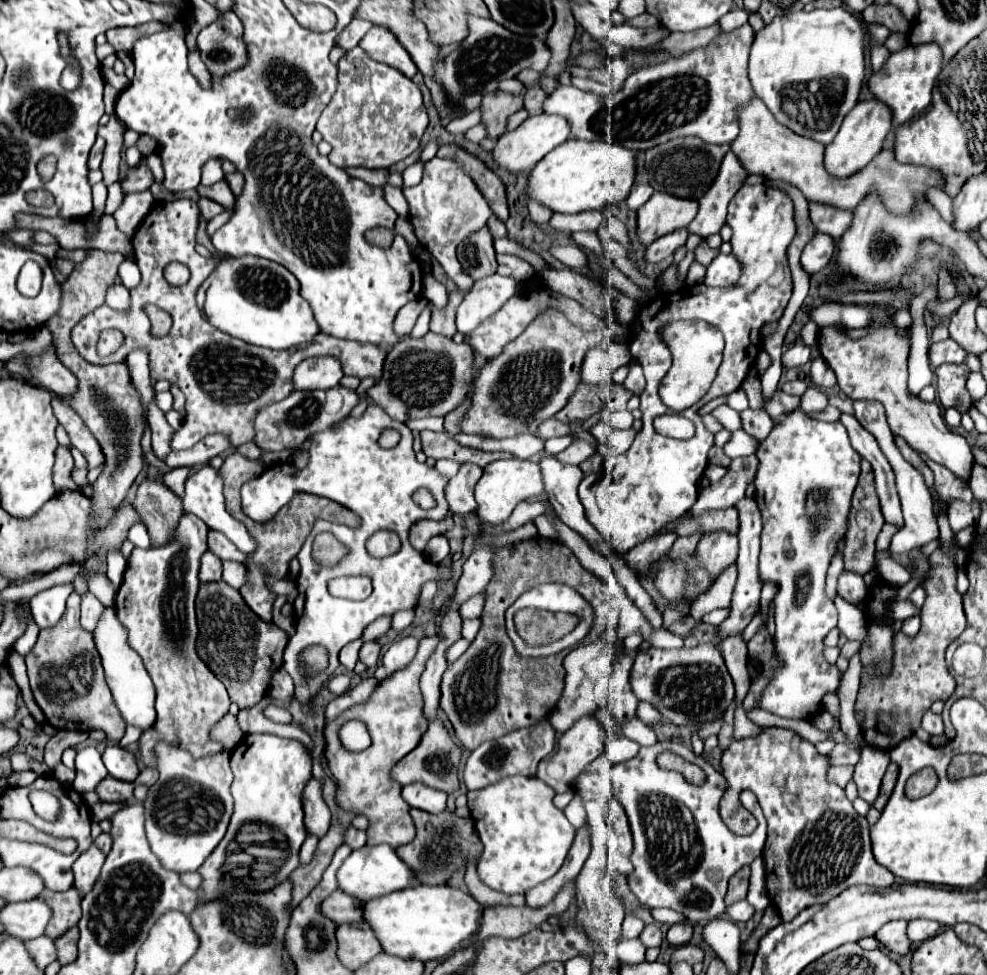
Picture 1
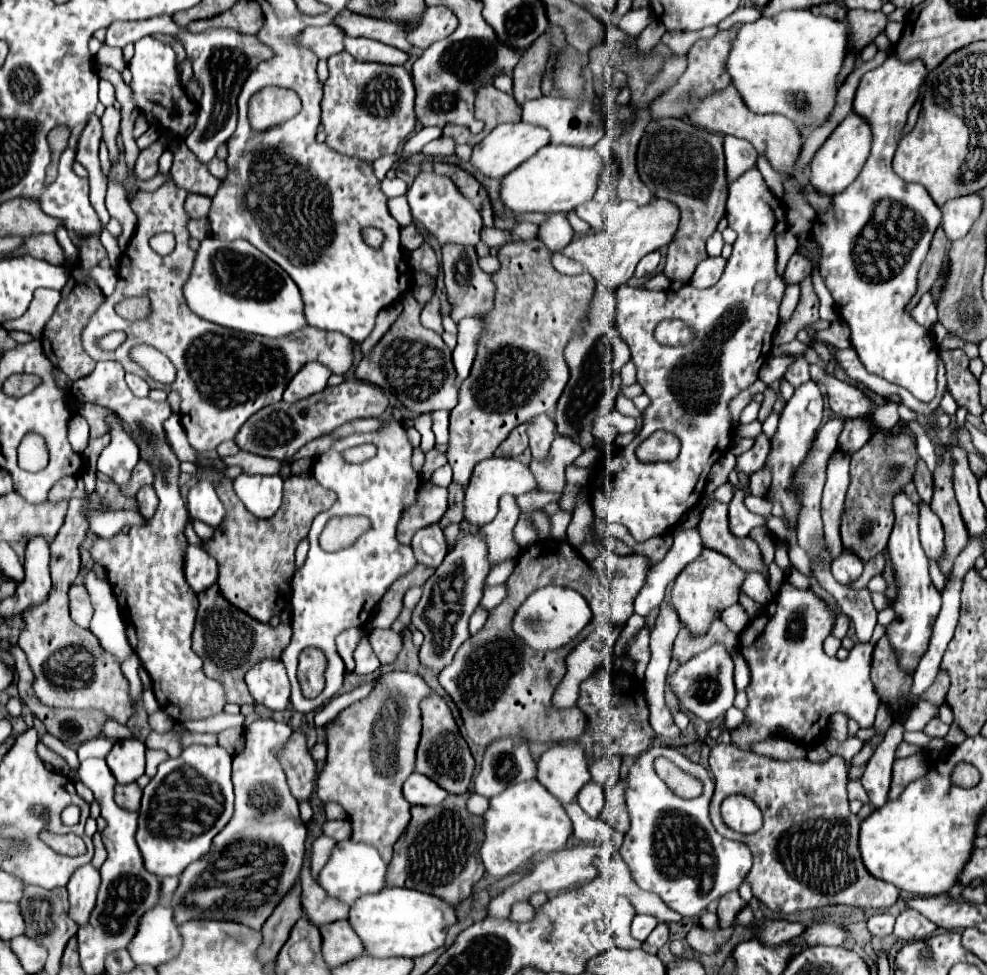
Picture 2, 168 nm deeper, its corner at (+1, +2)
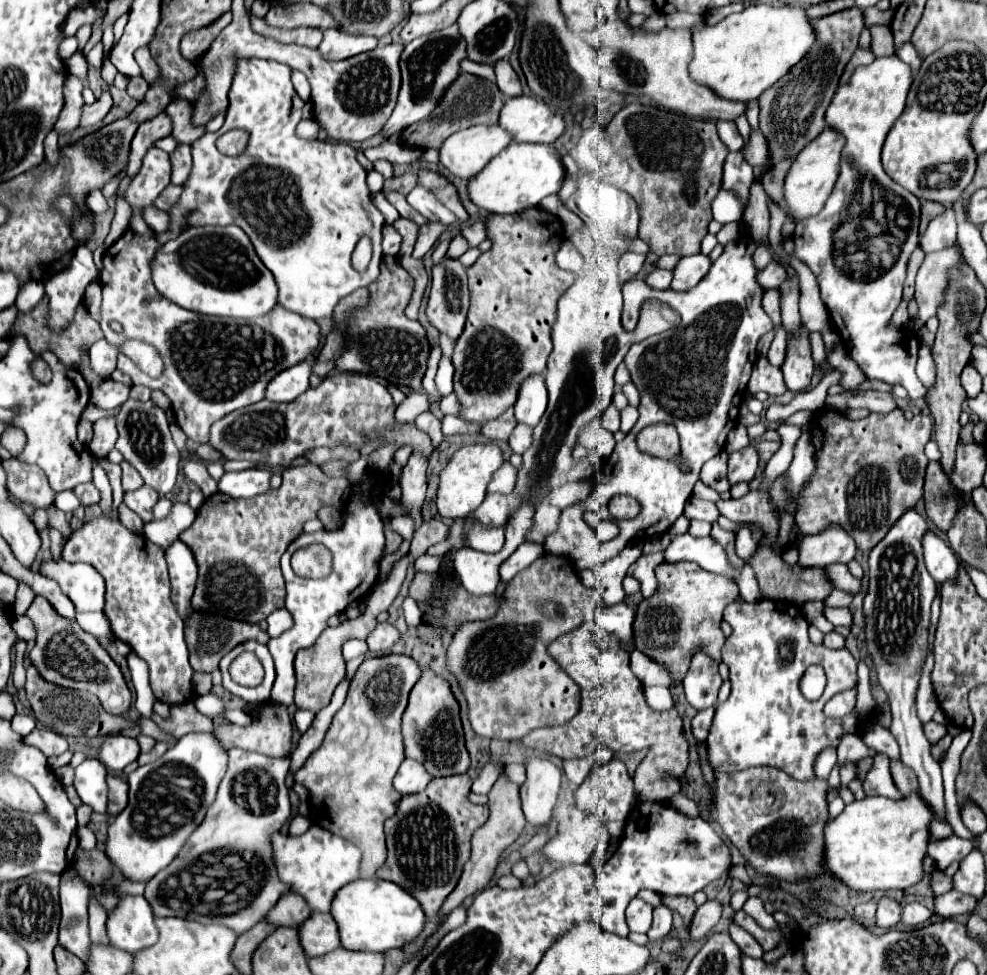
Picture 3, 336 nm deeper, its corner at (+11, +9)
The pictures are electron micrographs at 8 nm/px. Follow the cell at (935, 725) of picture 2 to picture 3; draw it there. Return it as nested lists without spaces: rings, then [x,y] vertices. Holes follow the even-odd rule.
[[[930,721],[930,723],[924,725],[924,733],[926,733],[926,737],[928,737],[930,743],[938,743],[938,741],[946,735],[946,727],[944,727],[944,725],[938,725],[938,723],[934,723],[934,721]]]

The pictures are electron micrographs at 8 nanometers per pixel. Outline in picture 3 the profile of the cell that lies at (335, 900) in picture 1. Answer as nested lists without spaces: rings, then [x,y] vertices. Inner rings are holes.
[[[286,893],[280,897],[280,901],[266,913],[264,921],[274,927],[298,927],[310,917],[310,909],[302,897],[296,897],[296,893]]]

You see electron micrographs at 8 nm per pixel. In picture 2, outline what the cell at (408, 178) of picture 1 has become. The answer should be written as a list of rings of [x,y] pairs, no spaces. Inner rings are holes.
[[[384,178],[384,180],[382,180],[382,190],[384,190],[384,194],[386,194],[388,198],[394,198],[394,196],[406,194],[406,192],[408,192],[408,184],[406,184],[404,180],[400,180],[400,178],[394,178],[394,180]]]

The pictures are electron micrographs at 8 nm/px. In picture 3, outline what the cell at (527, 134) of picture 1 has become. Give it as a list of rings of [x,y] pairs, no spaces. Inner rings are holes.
[[[474,125],[454,133],[440,145],[440,163],[460,179],[472,179],[484,165],[508,147],[512,137],[500,125]]]

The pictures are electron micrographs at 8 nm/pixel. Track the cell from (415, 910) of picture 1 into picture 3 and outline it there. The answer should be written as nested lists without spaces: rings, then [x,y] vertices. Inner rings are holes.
[[[356,879],[350,881],[332,899],[332,917],[338,925],[340,945],[348,951],[384,953],[392,947],[404,947],[422,929],[426,915],[420,903],[392,881]]]

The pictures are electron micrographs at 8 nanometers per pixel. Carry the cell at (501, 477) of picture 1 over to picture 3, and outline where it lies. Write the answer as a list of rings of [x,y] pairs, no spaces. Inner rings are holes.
[[[474,443],[474,445],[466,445],[462,449],[458,449],[450,457],[448,465],[440,471],[440,483],[438,483],[438,491],[436,491],[438,513],[442,517],[448,517],[448,519],[468,517],[470,513],[474,513],[480,507],[480,503],[484,501],[486,485],[488,485],[492,473],[502,463],[504,463],[502,451],[496,445],[492,445],[492,443],[486,443],[486,445]]]

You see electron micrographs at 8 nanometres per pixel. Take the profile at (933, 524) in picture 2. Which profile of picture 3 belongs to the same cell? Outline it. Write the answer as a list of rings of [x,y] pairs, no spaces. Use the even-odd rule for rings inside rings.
[[[932,531],[926,533],[924,541],[924,559],[930,575],[938,585],[942,583],[956,583],[958,579],[958,569],[960,569],[960,559],[956,553]]]

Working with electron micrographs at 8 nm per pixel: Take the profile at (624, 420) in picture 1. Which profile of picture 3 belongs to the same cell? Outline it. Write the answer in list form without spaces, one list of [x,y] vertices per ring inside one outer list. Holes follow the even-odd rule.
[[[610,405],[610,407],[600,415],[600,421],[602,421],[602,425],[604,425],[608,431],[616,433],[616,431],[620,429],[620,411],[618,411],[614,405]]]

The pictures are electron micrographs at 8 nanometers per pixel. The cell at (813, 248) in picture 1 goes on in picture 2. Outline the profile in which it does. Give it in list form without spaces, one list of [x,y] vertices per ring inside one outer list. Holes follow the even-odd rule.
[[[796,252],[786,266],[784,282],[802,282],[806,276],[810,276],[810,272],[812,272],[812,262]]]

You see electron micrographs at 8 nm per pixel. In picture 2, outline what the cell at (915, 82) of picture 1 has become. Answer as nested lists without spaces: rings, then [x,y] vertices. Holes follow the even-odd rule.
[[[894,54],[888,56],[882,66],[862,76],[854,98],[854,112],[862,114],[872,126],[872,152],[858,178],[844,192],[832,198],[832,210],[818,216],[812,226],[814,240],[822,246],[820,274],[840,310],[840,316],[852,330],[850,340],[860,362],[866,366],[868,372],[906,388],[922,402],[930,402],[936,394],[936,340],[932,340],[928,328],[920,326],[916,320],[904,314],[904,306],[916,296],[918,270],[930,250],[936,228],[942,224],[942,212],[924,186],[908,184],[900,176],[896,176],[896,172],[892,170],[892,158],[900,140],[900,130],[906,124],[910,108],[920,96],[920,86],[924,84],[926,76],[928,68],[922,60],[900,62]]]

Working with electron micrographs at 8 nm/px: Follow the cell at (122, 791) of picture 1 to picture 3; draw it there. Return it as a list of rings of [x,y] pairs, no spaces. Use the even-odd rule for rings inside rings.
[[[108,775],[108,813],[118,815],[128,803],[128,783],[122,777]]]

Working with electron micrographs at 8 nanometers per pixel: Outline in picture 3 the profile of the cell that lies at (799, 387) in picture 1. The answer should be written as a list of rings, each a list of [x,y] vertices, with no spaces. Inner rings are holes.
[[[780,325],[780,327],[776,329],[774,341],[772,341],[770,351],[768,351],[768,361],[770,361],[770,365],[780,367],[780,365],[784,363],[784,353],[786,353],[786,331],[784,331],[784,327]]]

